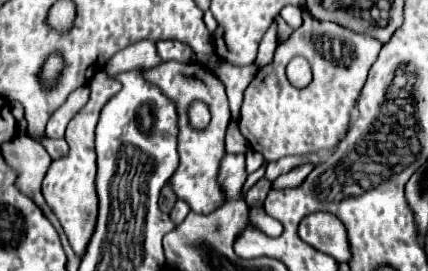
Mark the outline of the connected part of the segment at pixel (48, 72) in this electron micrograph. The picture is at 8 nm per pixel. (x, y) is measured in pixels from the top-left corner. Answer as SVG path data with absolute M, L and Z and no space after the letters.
M49 56L49 60L45 62L43 66L43 72L41 72L41 78L45 84L53 84L53 80L57 78L57 74L61 72L63 68L63 60L59 56Z

